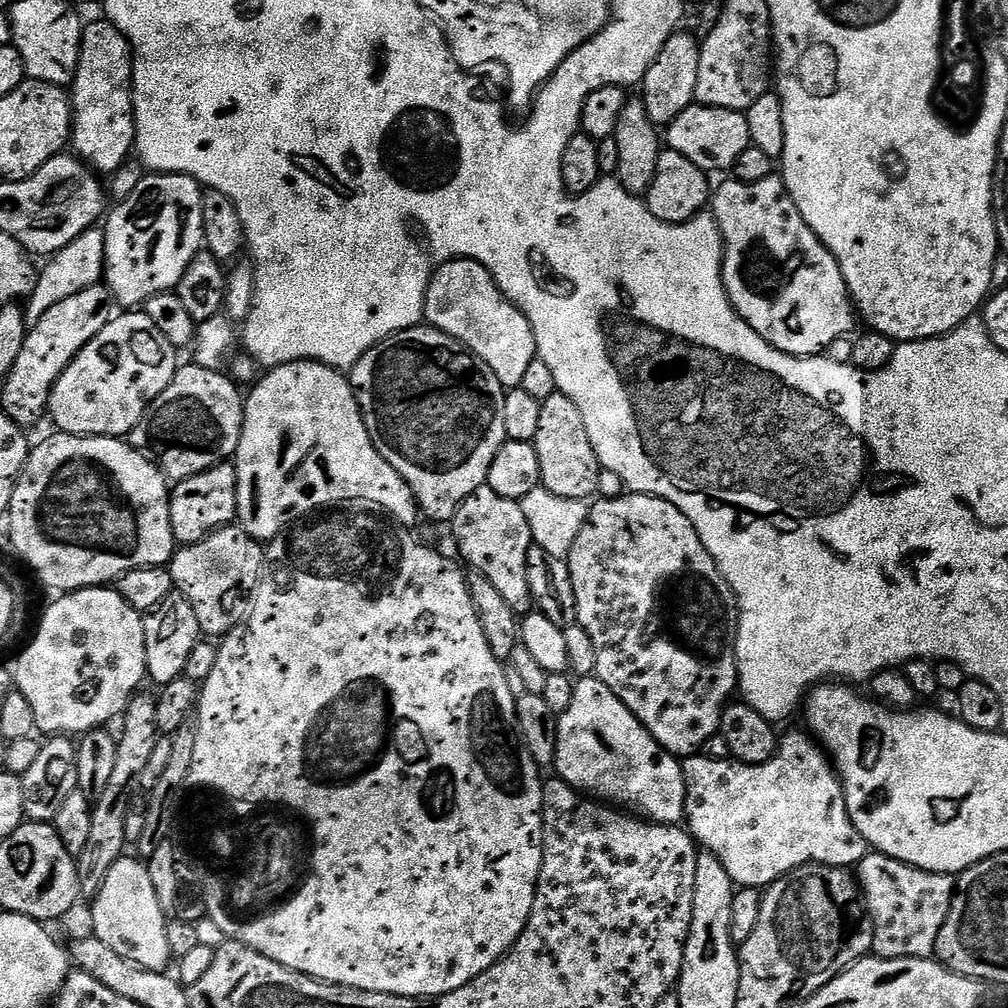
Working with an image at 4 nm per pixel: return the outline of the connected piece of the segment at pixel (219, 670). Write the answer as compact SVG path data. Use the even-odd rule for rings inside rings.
M344 496L328 502L325 508L317 509L308 517L297 520L267 545L264 571L260 578L260 588L256 592L256 605L248 615L248 623L235 628L219 641L218 662L214 664L214 671L210 678L204 680L198 692L198 703L194 713L196 760L190 766L191 786L185 787L182 793L182 824L184 820L182 852L196 863L196 872L200 875L205 890L208 891L204 896L204 904L208 907L207 919L214 921L216 928L222 930L225 937L242 942L258 950L258 954L266 954L266 958L295 972L313 976L315 980L323 980L326 984L357 988L363 992L427 998L450 994L450 990L458 990L474 978L478 978L478 974L490 970L490 966L499 962L512 947L512 943L522 934L530 918L530 910L534 906L536 883L540 877L544 857L544 785L541 769L536 767L534 758L530 758L530 750L526 750L524 740L520 736L520 727L516 721L516 698L510 694L505 665L498 658L494 658L494 654L490 654L490 646L486 646L486 634L482 634L482 622L478 618L468 589L465 569L455 559L452 561L450 557L443 556L442 553L435 552L424 544L416 544L412 535L413 529L406 527L394 509L380 504L380 500L371 500L369 496ZM208 788L221 792L222 797Z

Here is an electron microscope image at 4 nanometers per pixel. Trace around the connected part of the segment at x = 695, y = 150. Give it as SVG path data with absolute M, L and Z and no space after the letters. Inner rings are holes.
M693 102L674 122L667 125L666 144L669 149L694 162L694 166L703 168L705 173L727 173L734 162L738 162L738 154L746 150L752 143L750 126L746 126L746 115L725 108L711 108L705 104Z

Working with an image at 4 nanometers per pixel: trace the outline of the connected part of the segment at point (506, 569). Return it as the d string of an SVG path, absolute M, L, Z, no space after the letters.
M487 486L482 487L470 494L466 502L462 502L450 522L450 528L453 538L456 539L456 548L460 551L459 559L464 564L471 571L486 577L502 593L502 599L517 616L523 618L533 611L528 552L534 547L534 541L530 522L526 522L526 514L520 501L502 498L502 494L494 494L494 490Z

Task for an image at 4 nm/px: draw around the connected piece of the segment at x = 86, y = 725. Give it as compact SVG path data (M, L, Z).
M112 586L99 588L79 588L77 592L61 595L44 612L40 629L32 640L32 645L20 656L14 667L14 684L26 694L34 710L34 722L44 734L83 734L107 725L121 715L133 696L137 695L140 683L145 683L146 638L144 637L144 616L135 612Z

